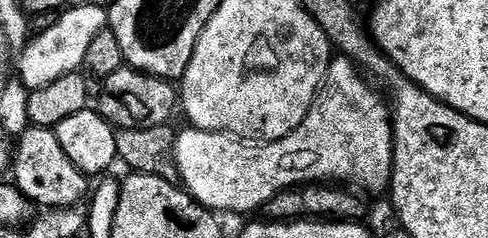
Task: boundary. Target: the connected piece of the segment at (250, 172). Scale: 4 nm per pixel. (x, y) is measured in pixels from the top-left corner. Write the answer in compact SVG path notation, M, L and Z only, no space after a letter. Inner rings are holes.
M334 59L305 121L290 136L264 146L224 132L200 132L192 126L186 132L178 131L175 159L184 191L217 214L258 211L280 192L318 182L346 180L369 192L386 191L393 179L391 112L386 101L381 101L382 93L369 88L360 75L364 76L352 60Z

